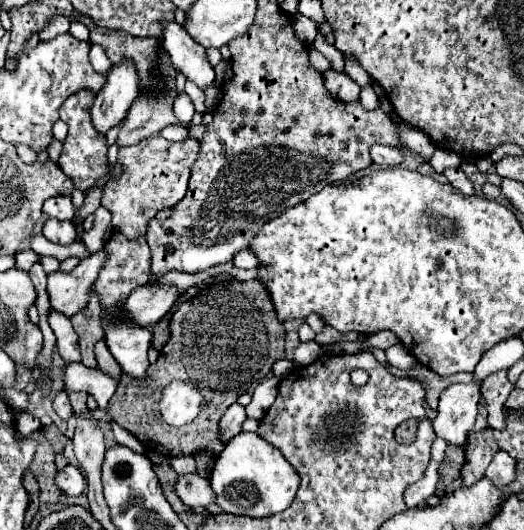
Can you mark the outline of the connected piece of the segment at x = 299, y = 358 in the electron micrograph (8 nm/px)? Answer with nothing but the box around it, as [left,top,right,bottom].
[293,341,323,365]

